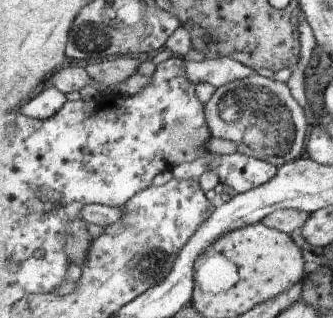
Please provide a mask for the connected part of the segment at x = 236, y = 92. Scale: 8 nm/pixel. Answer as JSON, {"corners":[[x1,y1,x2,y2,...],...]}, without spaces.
{"corners":[[258,74,246,79,238,79,218,88,214,97,208,101,205,112,213,136,231,140,241,150,247,151,250,156,276,165,279,169,305,152,303,143,308,137,308,127,310,127,308,117,306,117,306,111,300,107,300,103,292,97,290,87,286,83]]}

